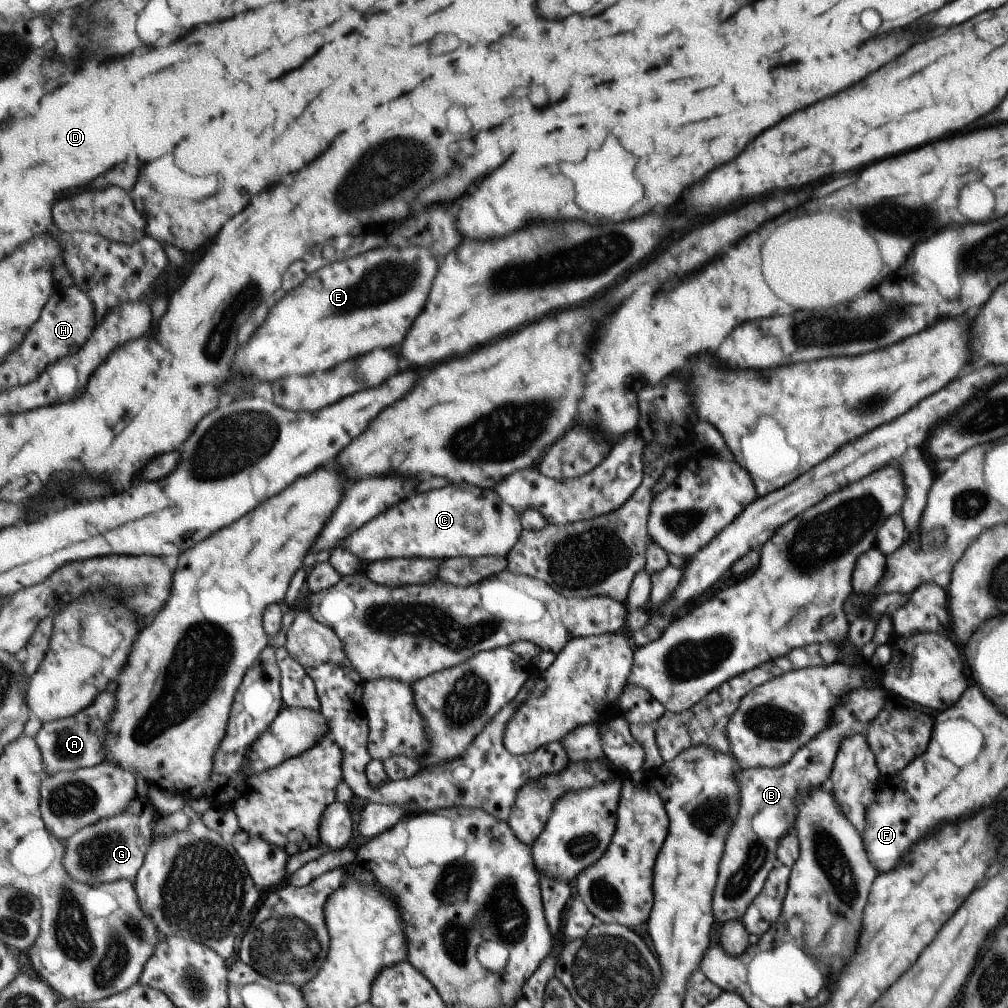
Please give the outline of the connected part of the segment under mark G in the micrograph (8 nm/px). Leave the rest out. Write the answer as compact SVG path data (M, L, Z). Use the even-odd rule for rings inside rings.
M138 796L132 806L123 814L114 818L103 818L97 824L83 828L77 834L73 834L65 842L65 858L63 858L65 870L71 874L73 880L83 882L83 884L91 884L91 886L109 884L109 882L117 882L117 880L129 880L135 884L141 868L144 867L145 856L147 856L149 848L152 848L157 819L156 805L149 798Z

